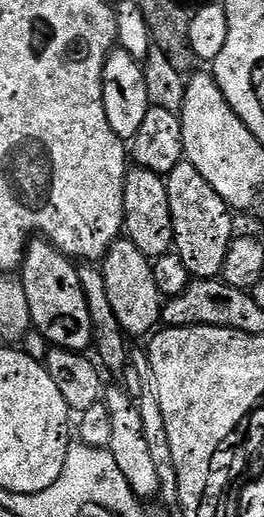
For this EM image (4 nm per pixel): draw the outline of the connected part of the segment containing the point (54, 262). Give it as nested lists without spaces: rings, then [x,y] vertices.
[[[37,237],[26,246],[19,268],[19,282],[27,293],[33,327],[53,347],[75,351],[75,337],[95,337],[93,318],[83,297],[79,273],[74,260],[53,246],[48,239]]]

